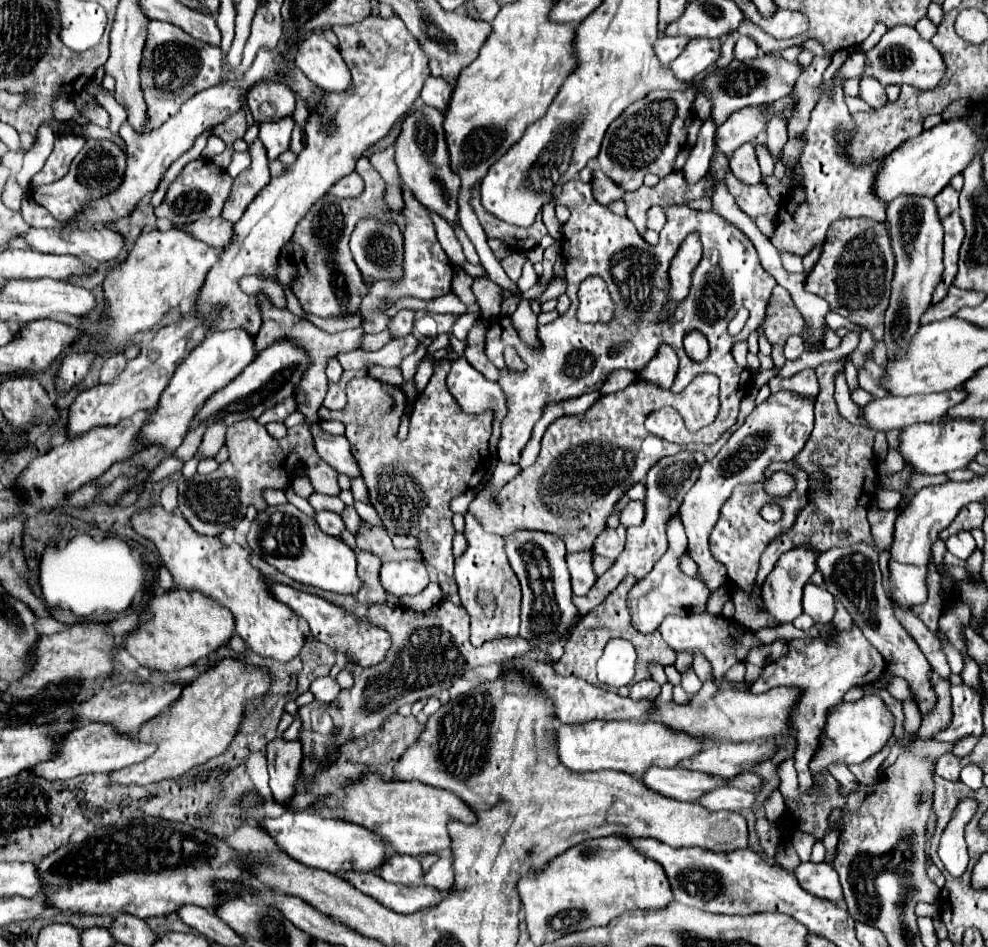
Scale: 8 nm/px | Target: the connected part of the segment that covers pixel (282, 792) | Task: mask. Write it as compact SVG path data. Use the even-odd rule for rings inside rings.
M275 738L267 744L267 762L269 762L269 786L273 798L283 806L283 800L291 800L291 788L295 788L295 776L299 774L303 760L301 742L289 742Z

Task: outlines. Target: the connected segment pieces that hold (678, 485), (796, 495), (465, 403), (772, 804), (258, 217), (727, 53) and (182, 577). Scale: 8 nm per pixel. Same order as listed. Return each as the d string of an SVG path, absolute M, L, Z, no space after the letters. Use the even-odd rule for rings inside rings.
M685 450L679 452L679 454L675 454L675 456L667 456L667 458L659 460L655 466L651 466L651 470L647 474L647 480L645 480L645 484L647 484L647 496L645 496L647 514L645 514L645 522L639 528L627 530L625 550L619 554L619 558L615 560L615 564L603 576L597 578L597 582L593 584L593 588L589 590L589 594L585 594L585 596L573 596L575 606L579 608L581 616L585 616L593 608L597 608L607 598L607 594L611 594L619 586L619 582L625 576L633 574L637 578L643 578L643 576L647 576L651 572L651 568L655 566L655 562L667 550L667 534L665 534L667 520L679 510L679 506L683 502L683 496L691 490L691 484L695 484L697 478L699 478L699 466L693 460L693 454L689 454Z
M785 462L785 464L771 464L765 472L765 478L771 478L777 470L783 470L795 478L795 488L791 490L791 494L785 498L773 498L771 494L767 494L763 482L735 488L735 492L723 504L721 516L711 532L711 538L709 538L711 554L715 556L715 560L719 560L727 568L727 576L735 584L739 584L743 590L753 588L753 582L755 582L755 576L759 570L759 558L761 558L765 546L775 536L781 536L783 532L787 532L795 524L799 510L803 510L803 506L807 506L807 474L801 468L797 468L793 462ZM769 502L777 502L783 508L783 518L779 522L767 522L759 516L761 506L769 504Z
M463 356L451 362L451 372L447 376L449 392L459 400L459 406L465 412L479 414L485 410L493 410L495 420L492 422L492 435L489 440L489 451L492 457L497 455L499 426L503 414L507 414L507 400L497 382L489 382L483 374L479 374Z
M773 790L771 796L765 800L765 816L771 820L771 822L777 822L781 816L787 814L787 808L785 808L785 800L781 796L779 790Z
M369 16L367 20L361 20L359 24L349 26L333 26L331 28L335 36L339 38L339 52L343 54L343 60L347 68L351 70L351 88L345 92L325 92L321 90L321 104L309 112L309 120L305 124L305 148L297 156L293 164L287 164L285 170L279 176L273 176L271 182L255 196L255 200L249 204L247 212L239 222L235 222L233 238L231 242L219 252L217 264L207 272L207 278L199 290L199 296L195 300L195 316L211 316L211 330L229 330L229 328L241 328L247 330L249 336L257 336L261 326L261 310L259 300L253 296L247 296L239 290L239 278L241 276L277 276L279 268L279 254L283 246L291 240L291 234L295 232L297 224L303 220L303 216L309 212L309 208L329 192L329 188L343 176L351 174L355 170L357 158L371 146L375 146L381 138L389 134L393 124L401 120L411 108L413 102L419 98L423 80L429 76L427 68L427 56L423 56L423 50L419 48L419 42L407 32L403 20L399 16L393 16L389 20L381 16ZM215 308L221 308L219 314L215 314Z
M731 34L731 36L727 36L727 40L723 40L723 48L721 48L721 60L717 60L717 68L725 68L729 62L733 60L734 46L735 40L737 38L737 34Z
M161 506L141 510L133 516L133 528L141 536L155 542L165 566L173 574L179 588L199 590L201 594L217 600L235 616L235 632L247 642L247 646L265 658L279 662L293 660L305 644L305 636L299 630L297 616L285 604L279 604L267 588L265 576L249 564L249 552L239 544L223 548L217 538L197 534L179 512L165 512Z

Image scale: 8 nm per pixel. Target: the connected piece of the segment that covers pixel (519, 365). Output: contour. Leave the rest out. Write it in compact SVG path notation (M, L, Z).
M511 346L507 347L504 352L505 364L507 364L507 368L511 370L511 372L523 372L525 370L525 362L521 360L521 356L517 354L517 350L515 348L511 348Z

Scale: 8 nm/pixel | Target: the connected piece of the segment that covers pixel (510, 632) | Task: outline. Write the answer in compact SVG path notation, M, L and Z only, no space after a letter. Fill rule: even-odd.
M471 512L465 514L465 536L469 548L455 560L455 580L459 586L461 602L471 616L471 644L481 646L489 640L503 638L503 636L517 636L519 634L519 606L521 606L521 586L515 572L509 566L505 556L505 540L497 534L489 534L483 530L479 520ZM491 566L491 568L489 568ZM479 590L493 594L495 598L495 612L493 616L485 616L483 606L477 600Z

